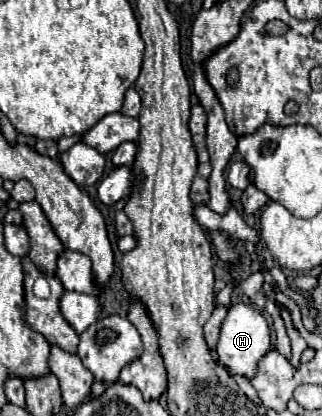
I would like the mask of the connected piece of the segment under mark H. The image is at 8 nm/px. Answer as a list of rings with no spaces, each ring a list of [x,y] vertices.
[[[235,303],[229,307],[227,317],[223,321],[219,341],[217,341],[217,355],[219,355],[219,365],[229,371],[229,375],[241,375],[245,379],[253,379],[257,375],[257,365],[261,357],[269,351],[269,327],[265,317],[251,305],[247,303]]]

